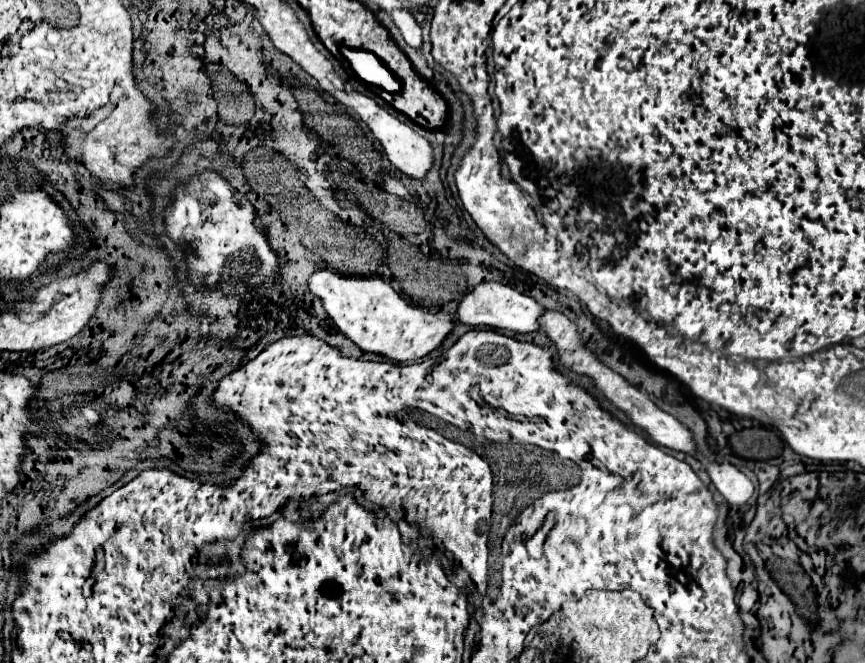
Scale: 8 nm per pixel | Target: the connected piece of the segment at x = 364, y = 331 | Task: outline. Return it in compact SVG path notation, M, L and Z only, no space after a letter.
M320 269L310 275L308 289L322 301L336 327L360 349L382 353L388 359L400 363L414 361L432 353L454 327L452 317L444 315L442 310L432 313L407 303L386 281L378 277L350 279L328 269Z

